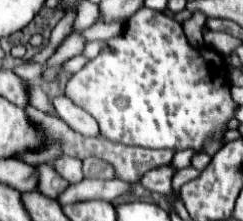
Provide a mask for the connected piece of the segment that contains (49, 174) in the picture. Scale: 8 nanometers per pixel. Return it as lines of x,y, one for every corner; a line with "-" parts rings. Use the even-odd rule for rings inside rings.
47,162
47,164
37,164
35,170
37,170
37,176
39,176
37,192
41,192
41,194
45,194
45,196
49,196
49,198
57,198
57,196
69,186
67,180
63,180
63,178
57,174
55,166
49,164
49,162

